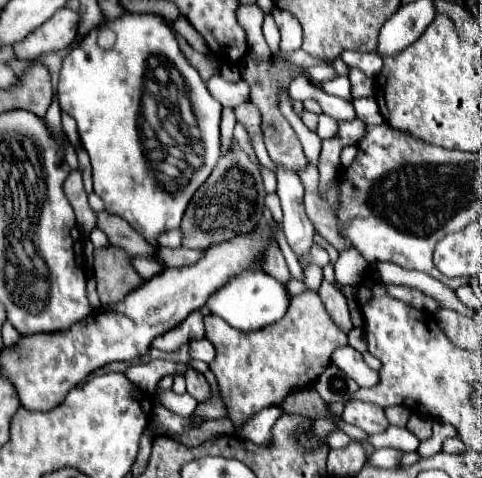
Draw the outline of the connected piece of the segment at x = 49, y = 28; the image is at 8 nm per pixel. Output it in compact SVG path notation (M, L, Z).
M70 9L56 11L54 17L50 17L44 25L36 27L26 39L14 43L16 57L34 61L44 53L70 47L78 35L78 23L80 15L76 11Z

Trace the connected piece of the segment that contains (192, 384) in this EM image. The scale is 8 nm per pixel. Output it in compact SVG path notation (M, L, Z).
M188 369L186 371L186 391L198 401L198 403L204 403L212 397L212 389L208 385L208 381L204 379L202 373L194 371L194 369Z

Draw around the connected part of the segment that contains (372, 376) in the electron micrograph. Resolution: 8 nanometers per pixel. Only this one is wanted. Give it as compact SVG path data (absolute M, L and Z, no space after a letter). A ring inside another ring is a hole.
M350 345L336 349L332 355L332 363L338 365L338 369L342 369L346 375L350 375L350 379L354 379L360 387L378 385L378 371L370 369L362 359L362 353L352 349Z

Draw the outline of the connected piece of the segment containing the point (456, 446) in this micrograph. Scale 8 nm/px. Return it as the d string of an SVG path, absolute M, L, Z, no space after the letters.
M450 437L442 443L442 451L446 451L446 453L464 453L466 445L458 437Z

